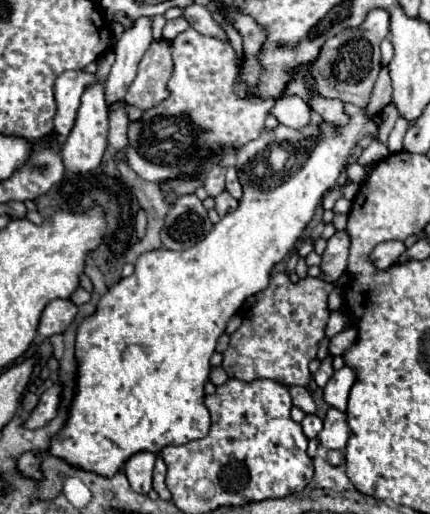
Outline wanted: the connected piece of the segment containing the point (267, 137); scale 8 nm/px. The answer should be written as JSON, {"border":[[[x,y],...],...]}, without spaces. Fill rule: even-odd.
{"border":[[[345,104],[349,124],[341,128],[329,122],[309,122],[299,130],[283,124],[273,130],[263,128],[255,142],[245,144],[245,148],[237,152],[235,168],[243,186],[243,198],[239,200],[237,210],[223,216],[201,242],[187,250],[173,252],[159,248],[145,252],[135,262],[135,272],[101,296],[97,312],[85,318],[77,330],[75,356],[79,362],[79,390],[71,406],[69,424],[65,424],[61,436],[53,440],[53,448],[49,450],[53,456],[61,456],[85,470],[97,470],[101,476],[113,476],[135,452],[149,450],[159,454],[165,446],[187,444],[207,436],[211,416],[203,404],[203,384],[209,380],[209,360],[215,352],[217,338],[225,332],[229,318],[243,306],[243,302],[267,288],[271,270],[295,248],[305,226],[311,222],[315,208],[321,204],[323,194],[337,184],[357,142],[379,134],[379,124],[373,116],[367,116],[365,110],[367,108],[355,104]],[[273,146],[287,152],[281,170],[273,170],[269,164]]]}

